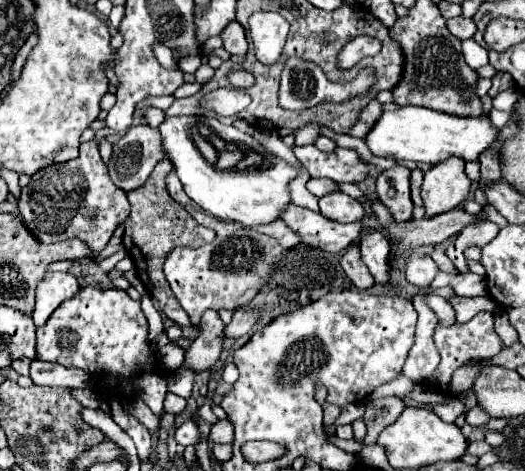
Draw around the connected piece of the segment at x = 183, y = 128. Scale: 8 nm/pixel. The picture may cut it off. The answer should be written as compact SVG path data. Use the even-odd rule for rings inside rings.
M207 117L165 119L163 125L159 127L159 131L163 137L163 149L167 153L167 159L175 165L177 177L181 179L185 193L203 211L211 213L213 217L223 219L223 221L237 221L245 227L255 227L255 225L267 225L267 223L281 219L281 213L289 207L289 203L291 203L289 183L299 175L299 171L295 167L291 167L289 163L285 163L283 159L267 153L251 135L245 135L245 133L237 131L235 127L223 125L217 119L207 119ZM199 125L211 127L227 143L247 143L253 151L265 155L265 163L259 167L253 167L253 169L245 169L245 171L215 169L215 165L211 165L195 145L193 129Z

